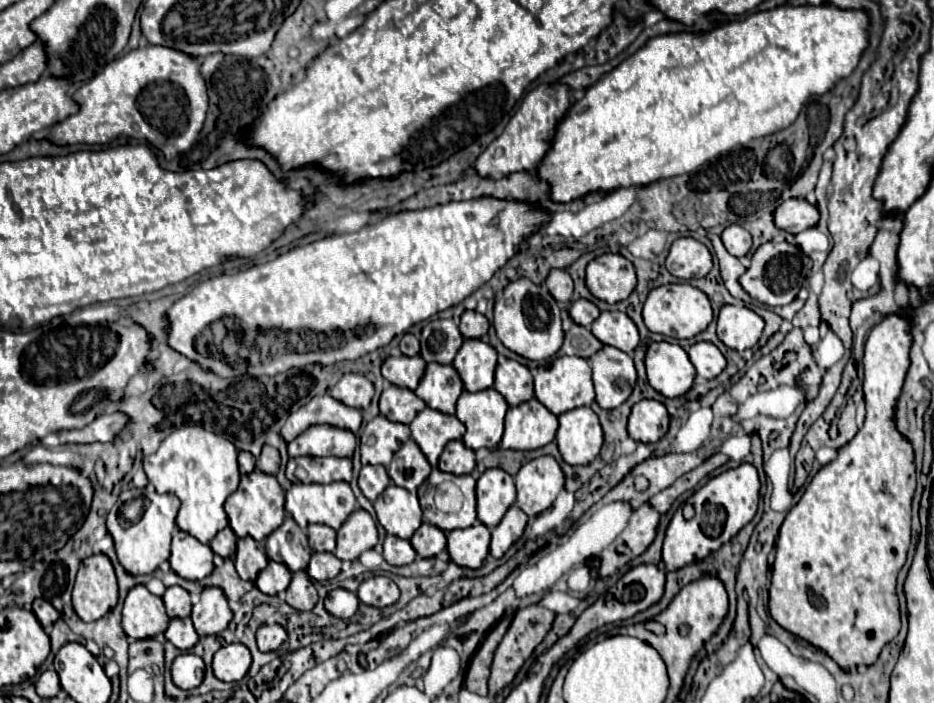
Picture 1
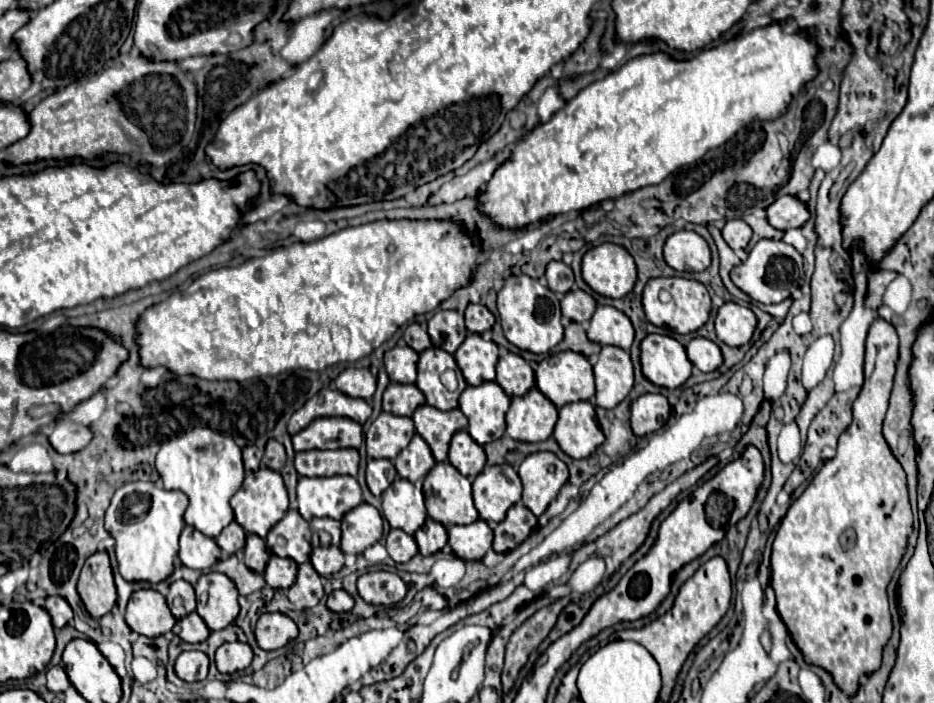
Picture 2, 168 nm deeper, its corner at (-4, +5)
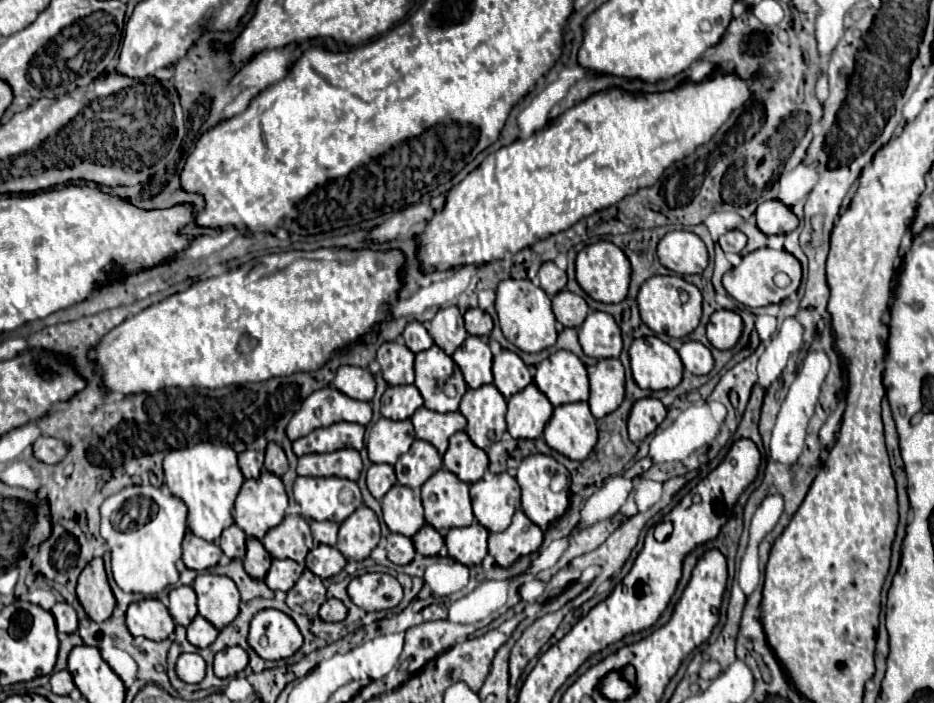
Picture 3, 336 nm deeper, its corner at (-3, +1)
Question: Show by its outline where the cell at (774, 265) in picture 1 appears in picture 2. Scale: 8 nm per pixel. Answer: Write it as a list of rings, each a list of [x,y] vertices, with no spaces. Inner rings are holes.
[[[759,240],[749,252],[747,260],[731,270],[733,284],[743,290],[751,300],[761,304],[779,304],[791,296],[791,288],[797,286],[797,278],[803,274],[803,256],[781,240]]]

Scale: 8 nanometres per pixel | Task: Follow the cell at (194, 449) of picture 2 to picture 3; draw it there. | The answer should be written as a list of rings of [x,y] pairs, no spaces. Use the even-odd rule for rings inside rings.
[[[200,442],[182,450],[172,450],[164,458],[164,478],[170,492],[186,502],[188,526],[196,536],[208,542],[218,542],[222,530],[234,524],[234,500],[242,488],[244,476],[232,448]]]

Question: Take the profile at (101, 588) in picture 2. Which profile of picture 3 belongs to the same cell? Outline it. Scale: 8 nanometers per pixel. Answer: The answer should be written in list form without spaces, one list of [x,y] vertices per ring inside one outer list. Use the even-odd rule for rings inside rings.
[[[94,558],[86,564],[86,568],[82,570],[82,574],[78,578],[76,594],[78,594],[78,600],[84,606],[86,614],[94,622],[104,622],[112,616],[116,598],[110,590],[102,558]]]

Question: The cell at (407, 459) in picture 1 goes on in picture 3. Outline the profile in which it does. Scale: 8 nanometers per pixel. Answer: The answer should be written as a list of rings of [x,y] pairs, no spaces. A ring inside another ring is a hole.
[[[414,440],[410,450],[394,464],[396,478],[400,484],[420,490],[420,486],[442,466],[442,456],[438,450],[424,440]]]

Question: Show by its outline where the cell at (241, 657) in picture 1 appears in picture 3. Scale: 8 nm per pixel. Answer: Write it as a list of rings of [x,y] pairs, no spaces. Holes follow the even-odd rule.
[[[240,646],[226,648],[214,656],[214,674],[218,678],[230,678],[248,666],[248,654]]]

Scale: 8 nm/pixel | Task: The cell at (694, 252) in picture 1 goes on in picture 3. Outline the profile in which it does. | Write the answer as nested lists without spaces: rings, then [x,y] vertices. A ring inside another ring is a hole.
[[[672,230],[658,242],[658,258],[676,274],[702,274],[708,266],[704,242],[688,230]]]

